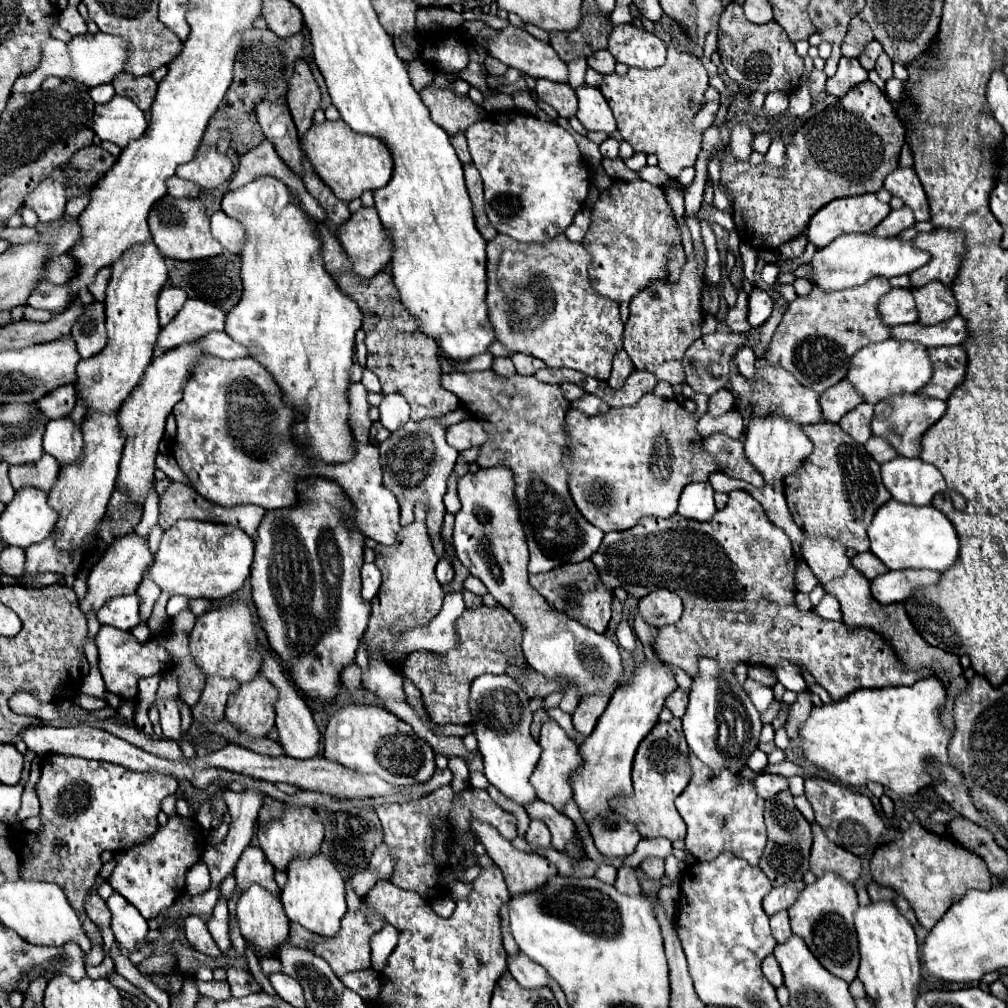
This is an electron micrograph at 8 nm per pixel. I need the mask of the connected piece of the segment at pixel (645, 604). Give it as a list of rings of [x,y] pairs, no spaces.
[[[654,590],[638,600],[638,614],[656,628],[676,624],[682,616],[682,600],[670,590]]]

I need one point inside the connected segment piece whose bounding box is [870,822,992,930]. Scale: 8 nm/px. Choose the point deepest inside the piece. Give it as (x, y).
(932, 872)

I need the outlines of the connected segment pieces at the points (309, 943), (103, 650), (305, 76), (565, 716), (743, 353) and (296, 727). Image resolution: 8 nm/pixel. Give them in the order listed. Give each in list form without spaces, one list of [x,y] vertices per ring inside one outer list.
[[[362,904],[362,908],[360,908],[358,912],[346,912],[346,914],[344,914],[344,918],[342,918],[342,928],[340,928],[340,932],[338,932],[334,938],[324,938],[324,936],[306,932],[300,924],[292,922],[292,924],[290,924],[288,942],[290,942],[290,944],[298,944],[300,948],[312,950],[316,956],[324,958],[324,960],[330,964],[330,968],[334,970],[336,976],[344,976],[344,974],[354,972],[354,970],[366,970],[366,968],[370,968],[370,944],[368,944],[368,940],[370,940],[370,936],[372,936],[374,932],[378,932],[384,924],[386,924],[386,920],[384,920],[380,914],[368,910],[368,908]]]
[[[100,626],[100,632],[96,634],[96,646],[98,646],[98,654],[100,654],[100,672],[102,672],[106,690],[120,698],[126,698],[126,700],[128,698],[134,700],[138,696],[140,678],[158,674],[170,666],[170,656],[164,648],[164,638],[162,638],[162,644],[156,638],[142,644],[130,632],[122,632],[112,626]]]
[[[304,60],[296,62],[286,102],[294,118],[294,124],[298,128],[298,134],[302,136],[312,126],[314,110],[320,108],[320,88]]]
[[[550,708],[550,710],[546,710],[562,728],[564,728],[567,735],[575,740],[575,742],[580,745],[584,740],[586,739],[584,736],[578,734],[576,730],[574,730],[573,724],[572,724],[572,718],[571,715],[568,713],[563,712],[560,710],[560,708]]]
[[[748,346],[740,348],[738,354],[734,356],[734,362],[736,362],[742,376],[746,376],[746,378],[754,376],[756,368],[754,368],[754,352],[752,352],[752,348],[748,348]]]
[[[258,646],[256,648],[262,656],[262,668],[260,672],[264,672],[264,676],[268,676],[268,680],[272,680],[272,684],[276,684],[276,688],[280,688],[280,696],[276,700],[276,728],[278,728],[278,734],[280,734],[280,744],[286,752],[286,756],[292,756],[292,758],[314,758],[318,756],[320,752],[320,732],[314,724],[314,718],[312,718],[312,712],[310,708],[306,706],[306,702],[298,696],[298,692],[292,688],[292,684],[288,682],[280,662],[268,652],[268,648],[264,646]]]

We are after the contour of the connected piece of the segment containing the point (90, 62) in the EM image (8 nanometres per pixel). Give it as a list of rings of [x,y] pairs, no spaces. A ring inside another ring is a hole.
[[[104,32],[78,34],[70,40],[68,50],[72,56],[72,72],[68,74],[68,78],[84,82],[88,88],[112,82],[112,78],[124,70],[124,62],[128,58],[128,42],[124,38],[116,38]]]

